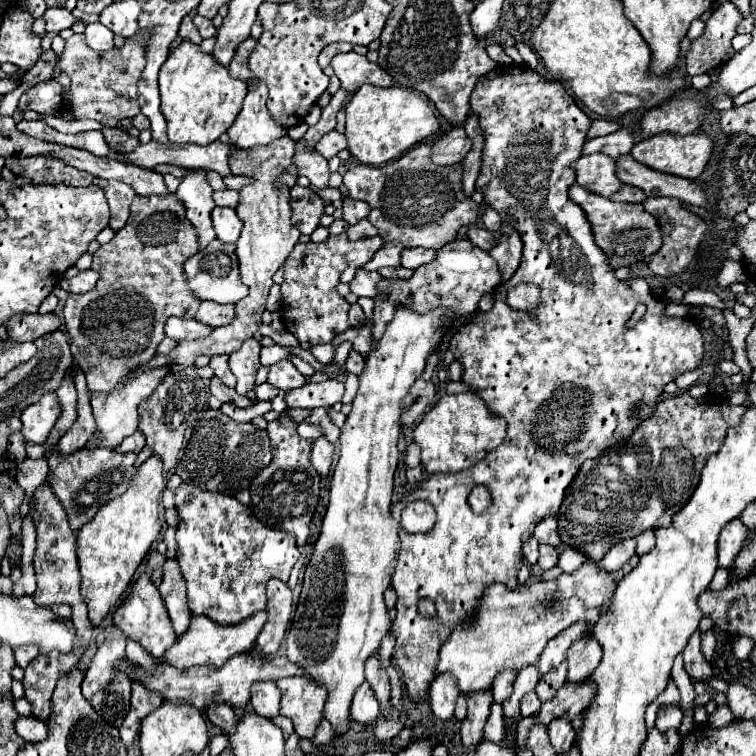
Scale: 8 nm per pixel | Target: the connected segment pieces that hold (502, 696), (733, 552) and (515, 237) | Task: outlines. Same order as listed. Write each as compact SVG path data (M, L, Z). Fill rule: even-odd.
M507 670L505 674L499 674L499 676L497 676L497 680L495 680L493 688L491 688L493 698L495 698L497 704L503 704L503 702L511 696L515 678L517 678L517 672L515 672L515 670Z
M733 520L723 528L719 536L719 566L721 568L733 566L745 538L747 538L747 526L741 520Z
M511 218L503 220L503 234L499 238L499 244L497 248L489 252L499 264L503 282L507 282L515 274L521 260L521 248L523 248L523 242L521 242L519 232L513 228L513 220Z

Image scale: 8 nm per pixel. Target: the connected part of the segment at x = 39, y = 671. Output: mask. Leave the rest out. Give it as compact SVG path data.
M41 654L25 668L23 688L35 718L41 718L41 720L49 718L51 694L53 694L55 682L65 674L69 674L69 670L65 668L61 670L59 654Z

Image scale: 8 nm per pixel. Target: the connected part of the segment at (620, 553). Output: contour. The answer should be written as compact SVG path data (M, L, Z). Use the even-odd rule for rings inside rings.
M633 538L621 542L621 544L617 544L617 546L613 546L613 548L603 556L603 560L597 562L597 566L601 566L601 568L607 570L607 572L617 572L617 570L621 570L621 566L627 564L629 558L635 554L635 546L637 546L637 542L635 542Z

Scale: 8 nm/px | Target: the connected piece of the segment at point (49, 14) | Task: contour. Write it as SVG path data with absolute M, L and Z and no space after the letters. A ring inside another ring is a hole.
M49 8L45 12L45 20L47 20L47 32L55 32L55 34L79 22L79 18L75 18L67 8Z

